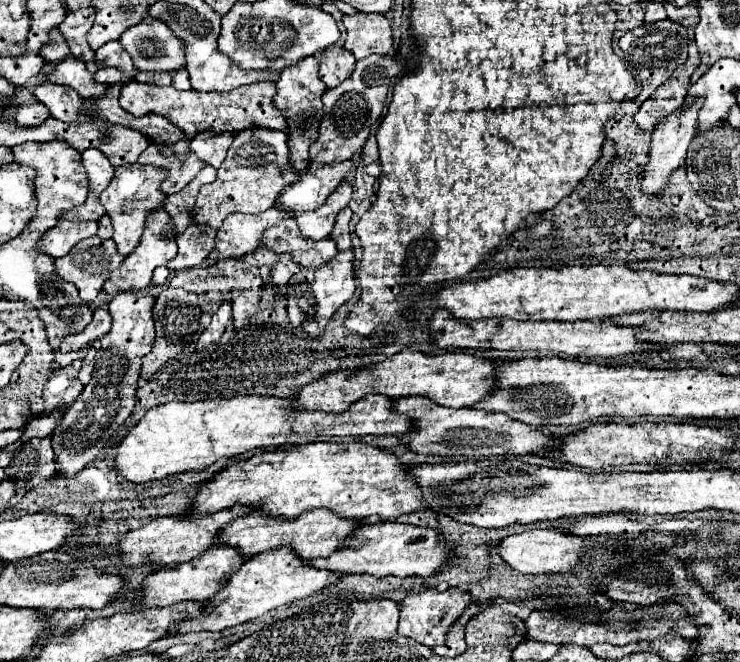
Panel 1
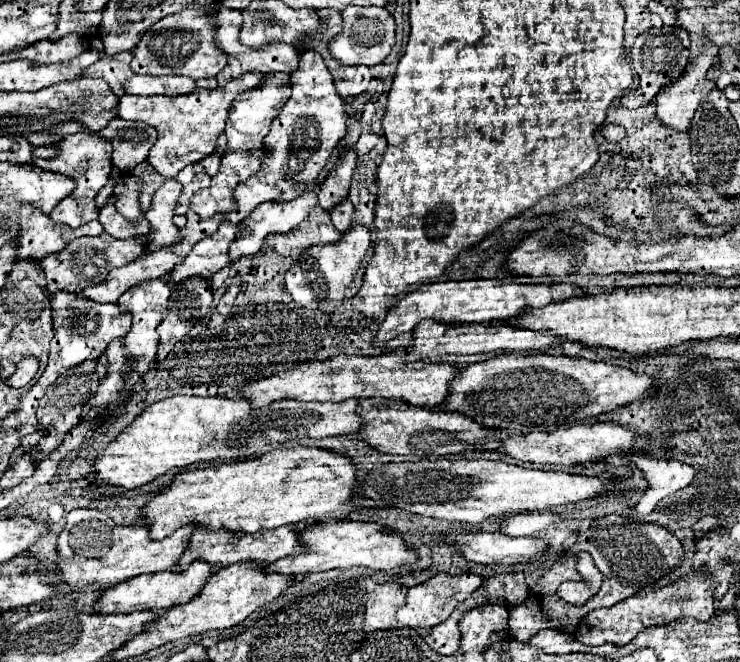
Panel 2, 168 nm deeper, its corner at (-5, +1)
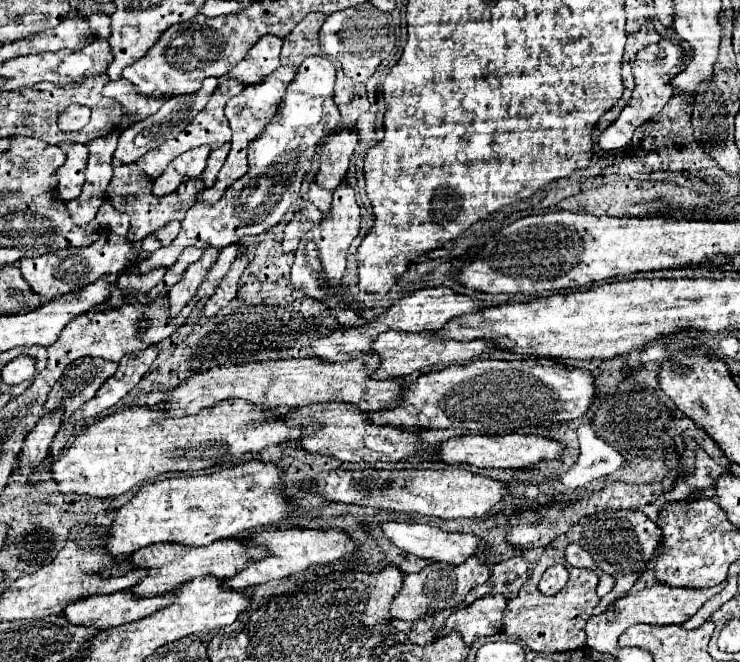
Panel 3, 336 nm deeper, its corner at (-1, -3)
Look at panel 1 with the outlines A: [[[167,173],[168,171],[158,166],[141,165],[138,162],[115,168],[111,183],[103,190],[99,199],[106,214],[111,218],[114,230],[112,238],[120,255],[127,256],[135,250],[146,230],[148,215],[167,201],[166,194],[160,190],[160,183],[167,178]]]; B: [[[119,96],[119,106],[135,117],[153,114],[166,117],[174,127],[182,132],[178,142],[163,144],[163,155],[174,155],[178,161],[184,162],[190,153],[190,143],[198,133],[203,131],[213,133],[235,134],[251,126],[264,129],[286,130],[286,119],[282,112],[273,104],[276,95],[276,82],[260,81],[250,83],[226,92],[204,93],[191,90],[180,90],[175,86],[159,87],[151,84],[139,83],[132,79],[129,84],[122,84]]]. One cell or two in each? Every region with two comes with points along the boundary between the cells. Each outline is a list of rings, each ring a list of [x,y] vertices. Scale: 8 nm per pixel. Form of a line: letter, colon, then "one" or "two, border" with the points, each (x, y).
A: one
B: one

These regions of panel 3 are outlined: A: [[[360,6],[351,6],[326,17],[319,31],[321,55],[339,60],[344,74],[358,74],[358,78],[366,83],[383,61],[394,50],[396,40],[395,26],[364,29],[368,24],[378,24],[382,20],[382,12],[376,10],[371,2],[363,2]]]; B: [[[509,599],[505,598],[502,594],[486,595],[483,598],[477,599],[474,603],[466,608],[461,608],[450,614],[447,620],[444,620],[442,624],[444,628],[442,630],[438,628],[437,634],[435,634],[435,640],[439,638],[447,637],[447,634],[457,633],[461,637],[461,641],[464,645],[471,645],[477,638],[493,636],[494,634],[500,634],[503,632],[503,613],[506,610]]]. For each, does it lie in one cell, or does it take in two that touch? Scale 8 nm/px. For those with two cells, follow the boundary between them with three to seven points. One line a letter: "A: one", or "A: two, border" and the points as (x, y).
A: one
B: one

